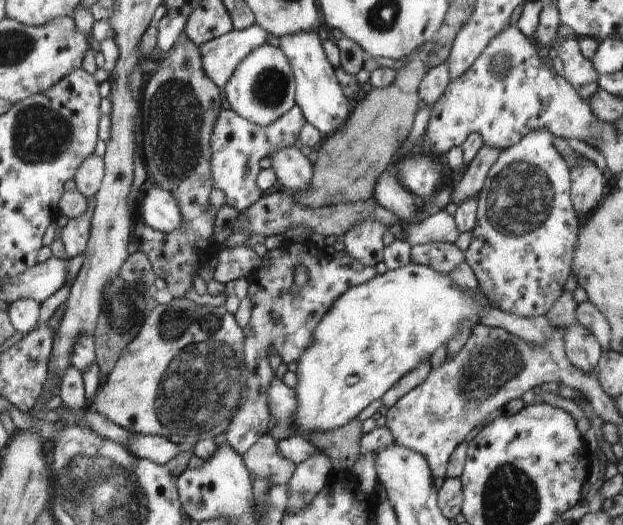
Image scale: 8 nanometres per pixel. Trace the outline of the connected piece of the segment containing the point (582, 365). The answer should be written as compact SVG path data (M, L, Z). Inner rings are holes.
M577 324L565 329L566 356L583 372L591 372L598 366L602 351L595 335Z

